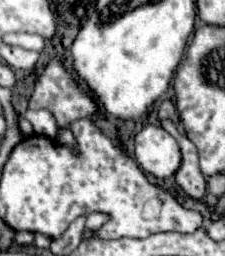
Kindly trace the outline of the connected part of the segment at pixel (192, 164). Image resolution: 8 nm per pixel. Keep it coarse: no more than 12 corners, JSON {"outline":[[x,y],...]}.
{"outline":[[176,136],[182,166],[176,184],[190,198],[202,200],[206,180],[198,168],[196,146]]}

